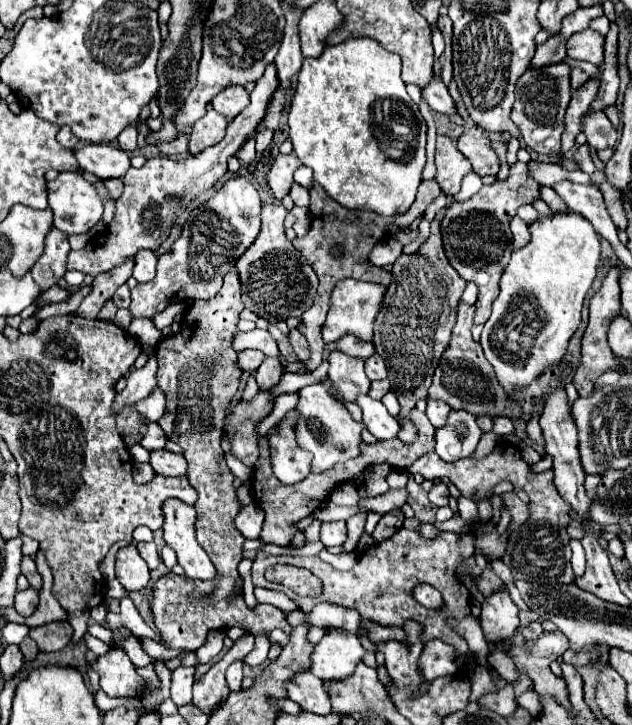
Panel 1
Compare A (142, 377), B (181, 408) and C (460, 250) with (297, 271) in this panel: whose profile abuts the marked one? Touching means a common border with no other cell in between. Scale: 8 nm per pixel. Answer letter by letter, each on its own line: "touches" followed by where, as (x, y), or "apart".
A: apart
B: touches (240, 287)
C: apart

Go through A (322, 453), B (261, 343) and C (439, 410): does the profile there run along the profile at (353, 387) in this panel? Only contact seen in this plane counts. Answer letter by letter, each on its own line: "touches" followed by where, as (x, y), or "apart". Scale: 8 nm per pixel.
A: touches (337, 400)
B: apart
C: apart

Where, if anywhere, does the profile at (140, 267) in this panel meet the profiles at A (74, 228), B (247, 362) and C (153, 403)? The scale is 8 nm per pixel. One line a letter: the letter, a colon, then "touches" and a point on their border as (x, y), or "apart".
A: apart
B: apart
C: apart

